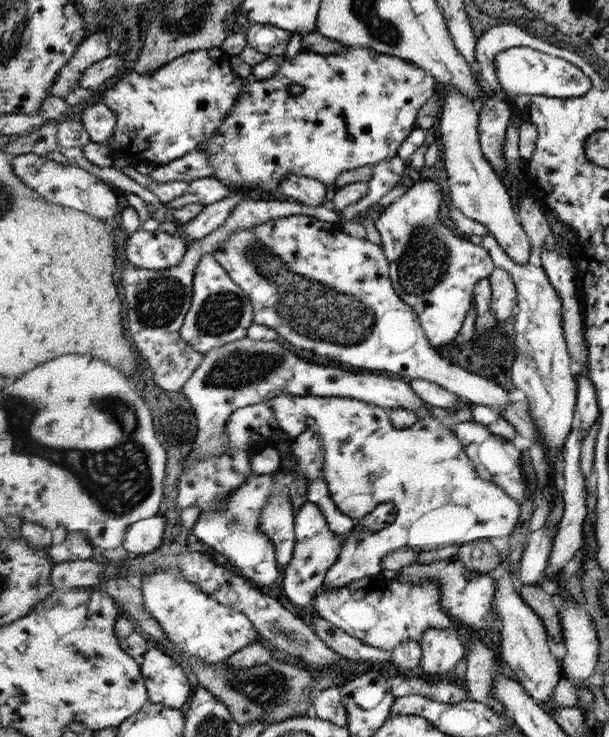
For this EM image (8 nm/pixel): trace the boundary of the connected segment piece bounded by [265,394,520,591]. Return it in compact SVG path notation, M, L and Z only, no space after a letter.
M280 394L265 404L272 407L280 427L292 438L309 427L306 418L314 418L315 428L322 439L324 454L323 478L329 485L329 493L338 510L343 511L354 522L359 523L382 503L394 503L397 507L395 521L382 530L363 530L352 532L345 539L342 552L336 562L328 569L322 589L332 591L348 585L354 580L380 574L384 558L393 550L412 549L417 553L425 550L438 550L446 546L459 546L478 540L509 536L517 525L520 505L516 499L502 490L495 482L482 478L465 454L461 439L454 429L439 421L431 413L423 413L422 418L412 426L402 429L389 417L389 411L382 406L363 399L348 397L299 397Z

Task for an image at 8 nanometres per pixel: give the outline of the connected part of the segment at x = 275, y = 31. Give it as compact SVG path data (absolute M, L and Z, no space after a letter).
M251 23L245 33L247 45L267 56L284 55L292 34L288 29Z

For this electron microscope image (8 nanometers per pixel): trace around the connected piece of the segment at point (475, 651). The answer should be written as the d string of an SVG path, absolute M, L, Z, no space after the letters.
M470 635L469 643L470 652L466 658L467 671L464 683L468 688L469 698L487 704L499 713L505 713L503 704L493 698L495 660L498 659L498 655L480 641L480 635Z

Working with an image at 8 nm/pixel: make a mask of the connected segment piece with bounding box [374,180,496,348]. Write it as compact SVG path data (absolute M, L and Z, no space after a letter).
M435 181L414 182L396 202L385 206L374 226L380 233L381 245L386 258L390 261L390 278L397 293L416 312L429 342L434 348L452 343L458 330L464 324L464 318L470 310L470 304L476 297L477 282L488 279L496 267L492 255L480 245L456 236L449 226L442 222L440 210L444 204L444 192Z

